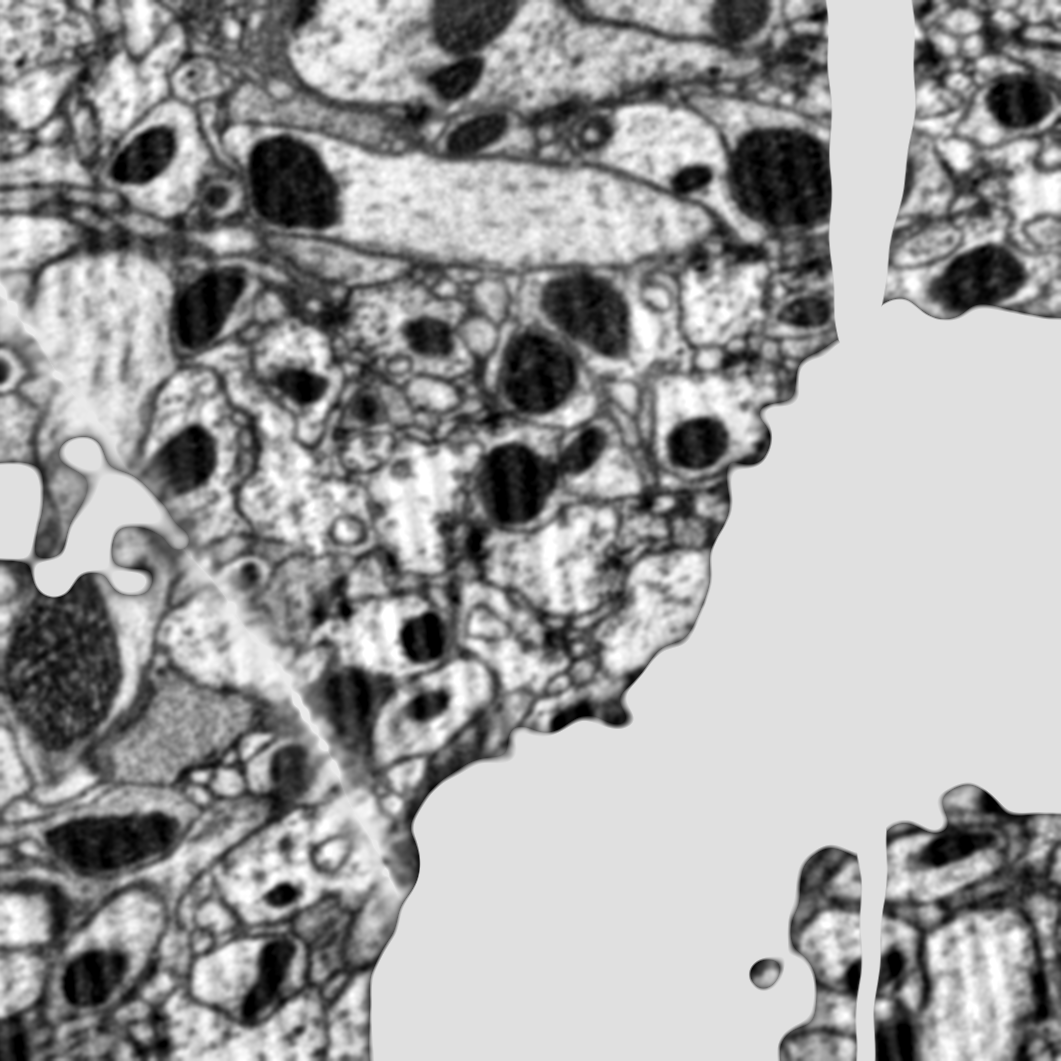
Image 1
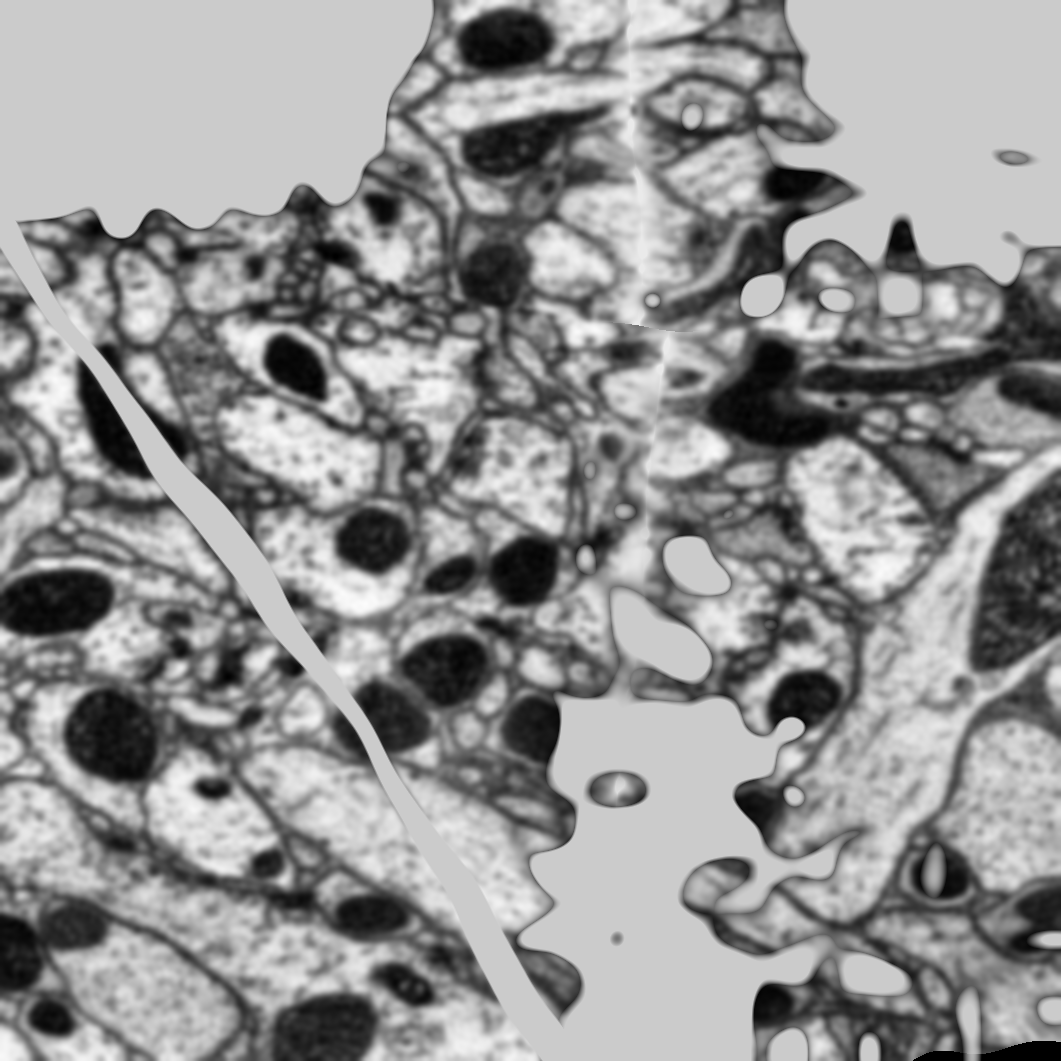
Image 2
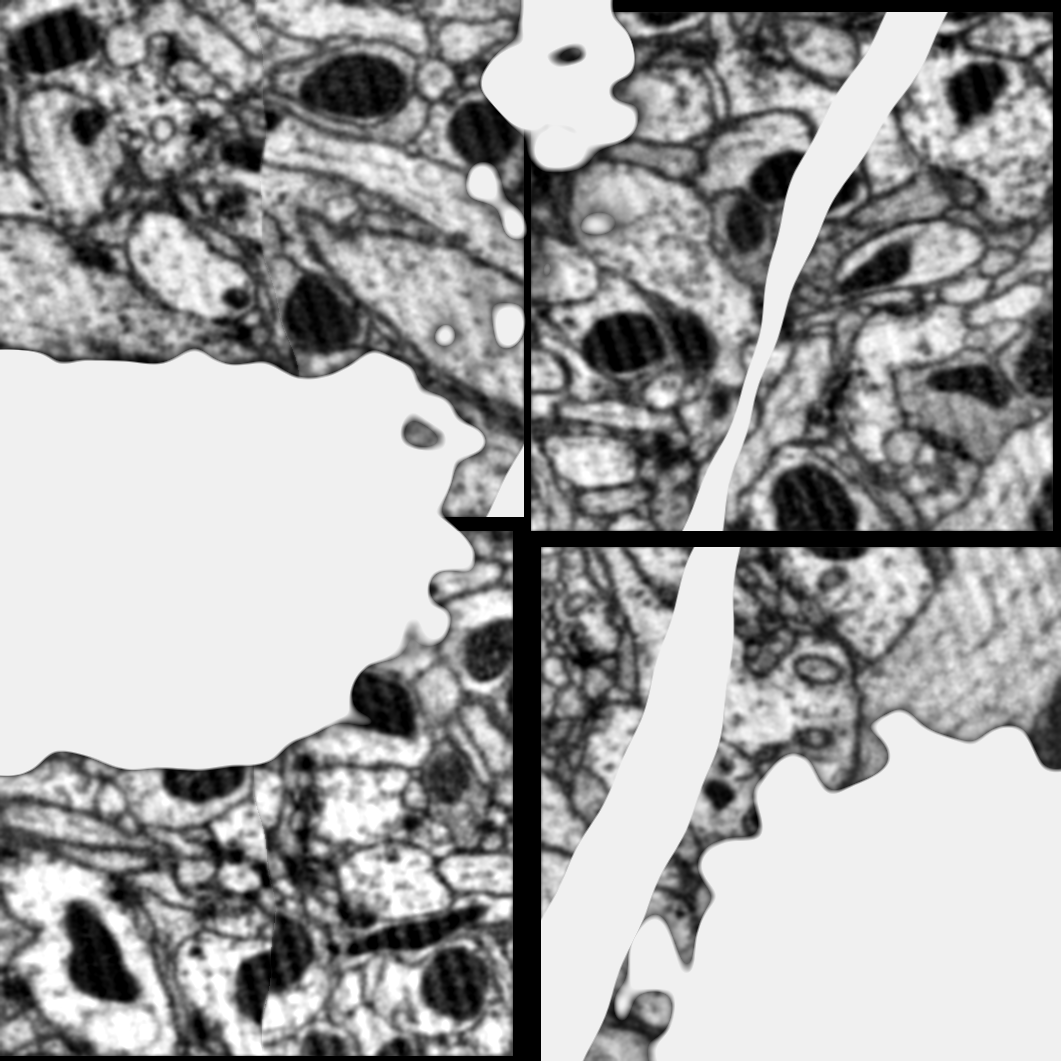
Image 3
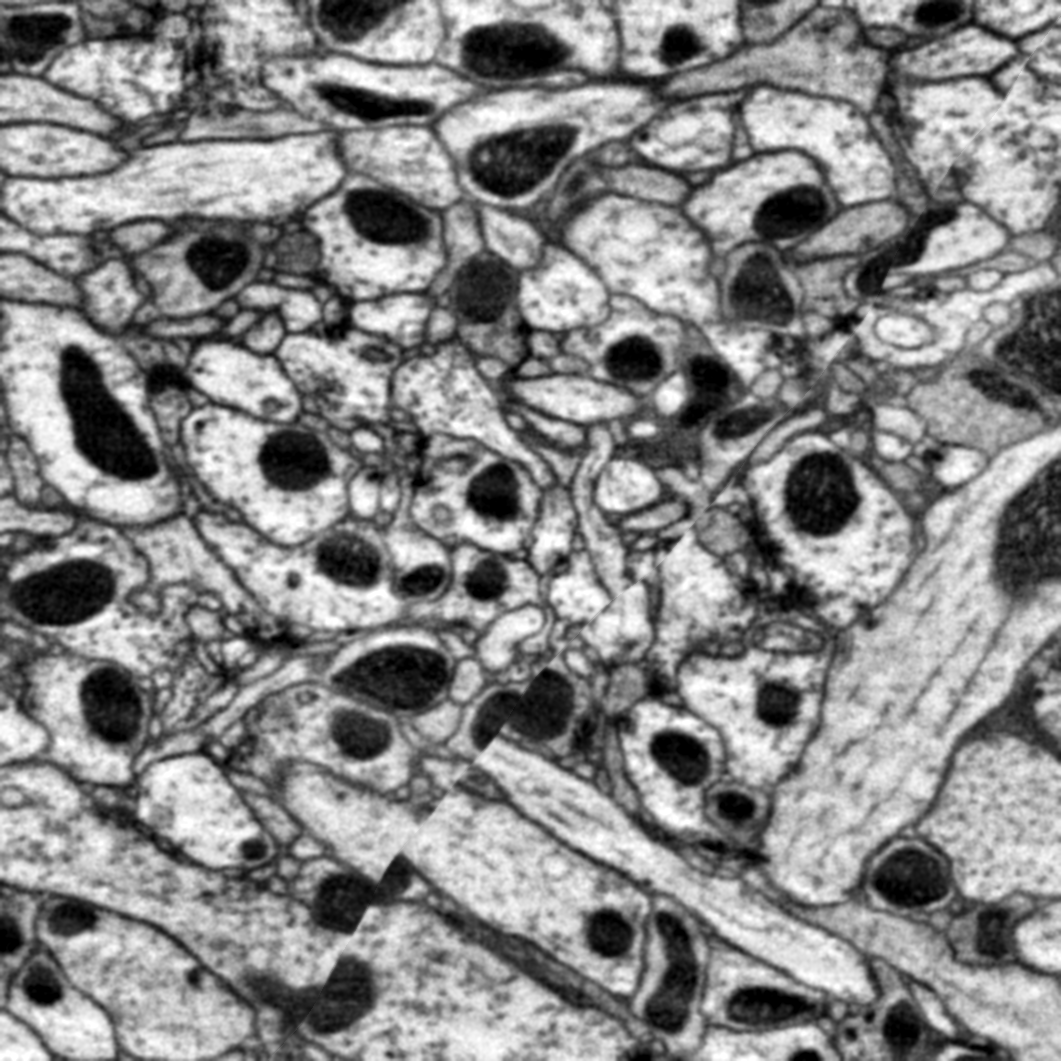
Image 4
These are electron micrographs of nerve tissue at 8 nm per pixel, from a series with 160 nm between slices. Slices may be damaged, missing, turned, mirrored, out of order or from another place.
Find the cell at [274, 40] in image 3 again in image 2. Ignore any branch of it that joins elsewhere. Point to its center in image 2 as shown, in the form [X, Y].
[165, 537]

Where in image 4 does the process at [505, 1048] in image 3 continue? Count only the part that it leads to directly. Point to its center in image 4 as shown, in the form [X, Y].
[558, 521]

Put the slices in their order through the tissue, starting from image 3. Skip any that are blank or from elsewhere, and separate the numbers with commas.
3, 4, 2, 1

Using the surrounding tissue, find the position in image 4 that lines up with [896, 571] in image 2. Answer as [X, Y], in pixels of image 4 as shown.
[871, 579]

